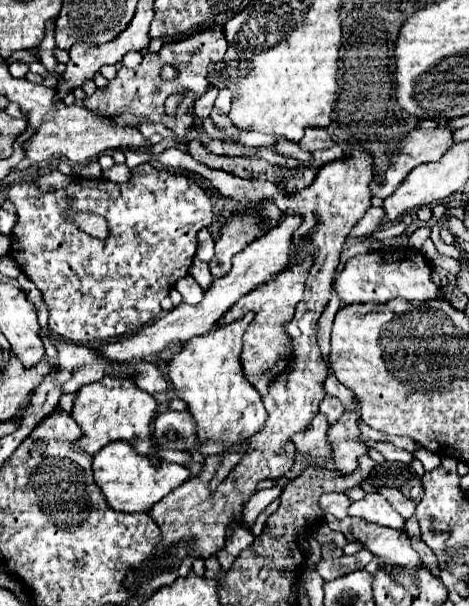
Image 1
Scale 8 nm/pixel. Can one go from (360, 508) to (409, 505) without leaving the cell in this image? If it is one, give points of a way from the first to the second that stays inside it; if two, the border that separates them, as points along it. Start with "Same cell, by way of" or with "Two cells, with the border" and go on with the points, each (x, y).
Two cells, with the border (377, 492), (382, 494), (387, 499), (387, 502), (406, 519)

